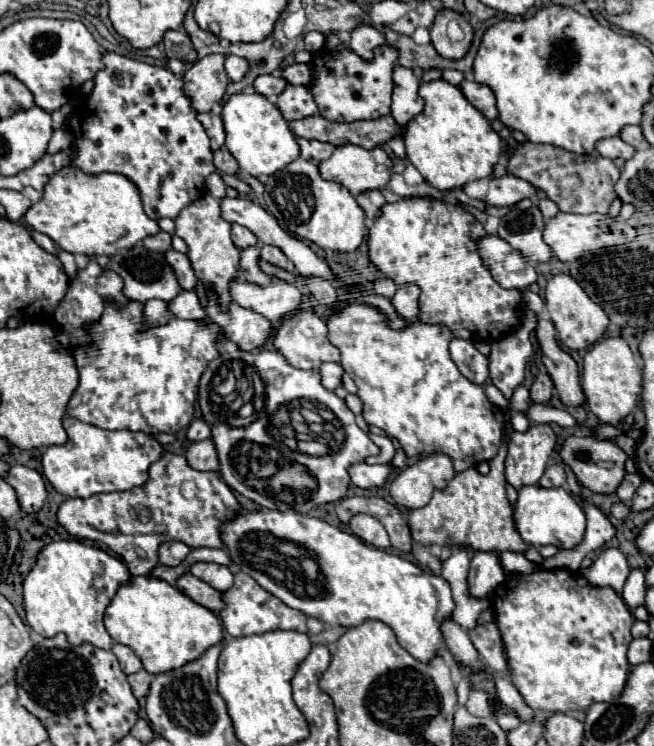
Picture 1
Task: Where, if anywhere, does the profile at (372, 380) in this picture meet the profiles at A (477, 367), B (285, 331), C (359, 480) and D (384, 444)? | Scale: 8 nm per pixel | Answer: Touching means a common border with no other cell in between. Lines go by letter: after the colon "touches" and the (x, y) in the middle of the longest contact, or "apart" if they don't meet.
A: touches (458, 367)
B: touches (332, 343)
C: touches (403, 451)
D: touches (391, 438)

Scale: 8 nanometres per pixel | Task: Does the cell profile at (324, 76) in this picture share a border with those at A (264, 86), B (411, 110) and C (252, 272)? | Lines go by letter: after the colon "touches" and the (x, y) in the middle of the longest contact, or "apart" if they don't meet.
A: apart
B: touches (391, 91)
C: apart

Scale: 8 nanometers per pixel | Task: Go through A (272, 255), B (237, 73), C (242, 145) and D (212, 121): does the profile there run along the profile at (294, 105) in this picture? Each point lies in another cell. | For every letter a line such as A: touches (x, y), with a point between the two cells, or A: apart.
A: apart
B: apart
C: touches (280, 111)
D: apart

